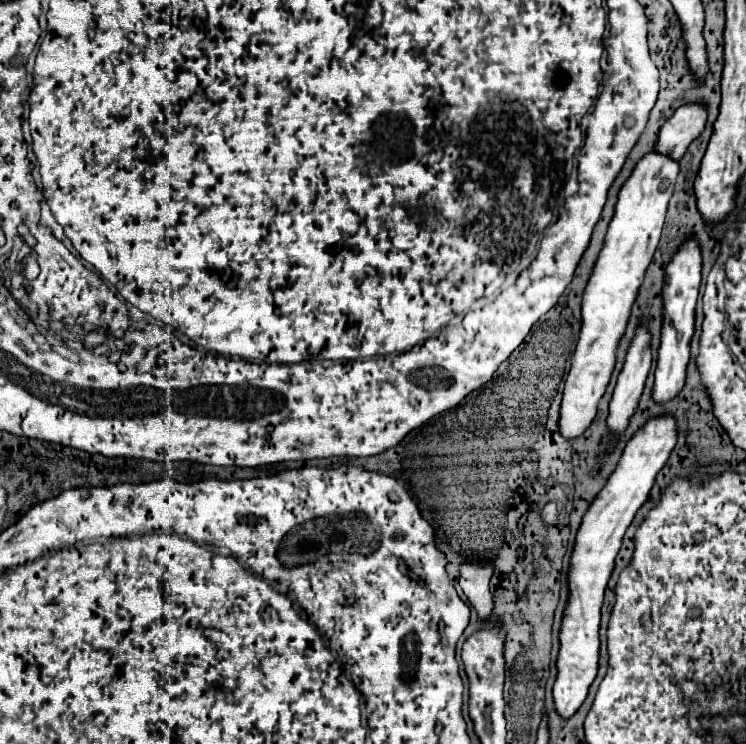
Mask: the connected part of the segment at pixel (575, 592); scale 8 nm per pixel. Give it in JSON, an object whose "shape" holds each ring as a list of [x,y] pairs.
{"shape":[[[671,415],[651,417],[641,429],[627,441],[623,455],[611,473],[607,485],[599,491],[583,521],[579,525],[575,547],[571,553],[571,565],[567,573],[569,597],[563,609],[563,621],[559,629],[559,657],[557,657],[557,679],[553,685],[555,711],[561,719],[569,719],[585,701],[587,691],[597,675],[599,661],[599,621],[607,581],[615,567],[615,557],[621,549],[623,535],[633,521],[637,509],[645,503],[655,475],[667,463],[673,447],[677,445],[677,421]]]}

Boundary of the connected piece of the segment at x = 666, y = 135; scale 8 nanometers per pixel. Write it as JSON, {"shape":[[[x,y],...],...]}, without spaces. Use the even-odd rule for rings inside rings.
{"shape":[[[683,105],[679,107],[669,121],[659,131],[659,139],[653,145],[653,151],[669,155],[673,161],[681,161],[689,143],[701,135],[705,129],[707,111],[705,105]]]}

